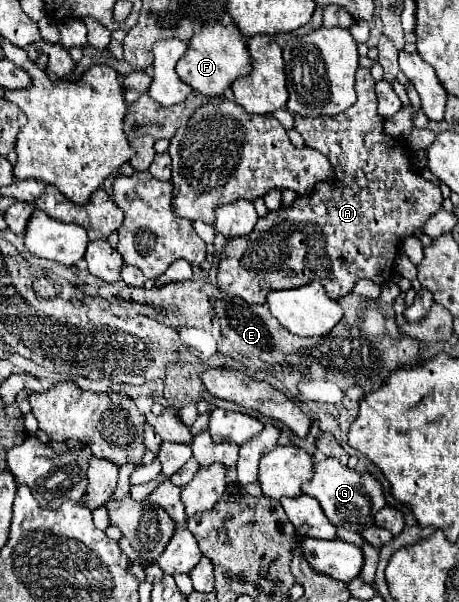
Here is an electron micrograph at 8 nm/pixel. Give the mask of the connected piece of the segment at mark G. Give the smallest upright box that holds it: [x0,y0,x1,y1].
[301,459,385,531]

